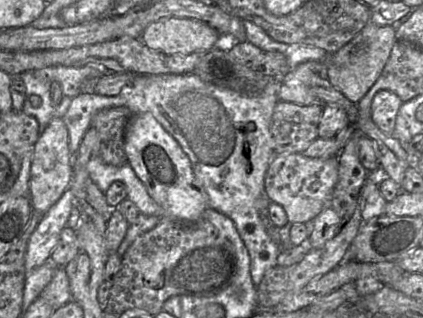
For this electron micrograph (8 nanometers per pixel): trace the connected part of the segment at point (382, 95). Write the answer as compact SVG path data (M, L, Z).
M388 90L378 91L371 104L371 120L385 134L392 135L398 111L403 101Z

